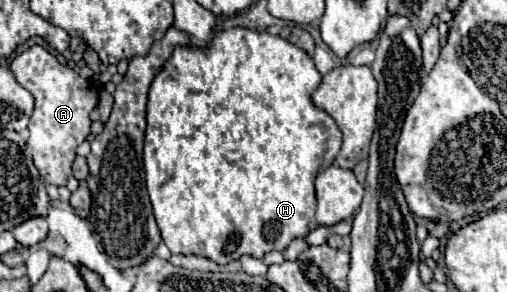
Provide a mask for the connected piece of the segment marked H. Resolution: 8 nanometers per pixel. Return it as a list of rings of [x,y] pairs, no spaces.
[[[232,27],[212,35],[210,47],[176,47],[162,69],[156,73],[150,91],[148,91],[148,105],[146,105],[146,133],[144,133],[144,171],[146,171],[146,187],[154,207],[154,217],[158,229],[162,233],[164,243],[168,249],[178,255],[204,255],[220,265],[240,259],[242,255],[252,255],[262,259],[268,251],[284,251],[286,245],[296,239],[304,237],[310,231],[310,219],[314,219],[316,211],[316,193],[314,193],[314,177],[320,169],[332,165],[336,153],[342,147],[342,133],[334,119],[318,109],[312,103],[312,93],[320,85],[322,75],[314,67],[314,61],[306,51],[292,45],[290,41],[282,39],[280,35],[274,37],[268,31],[254,31],[246,27]]]

